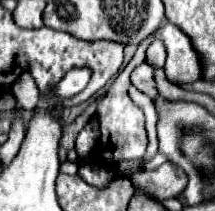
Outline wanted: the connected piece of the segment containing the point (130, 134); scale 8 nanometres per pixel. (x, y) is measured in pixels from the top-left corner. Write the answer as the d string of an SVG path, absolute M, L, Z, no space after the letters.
M132 60L114 80L106 96L98 102L98 122L100 122L100 138L94 148L94 156L98 156L106 164L116 164L118 160L130 160L130 158L142 158L148 146L148 136L144 128L144 114L142 110L128 98L128 86L130 86L130 72L142 64L142 60Z

